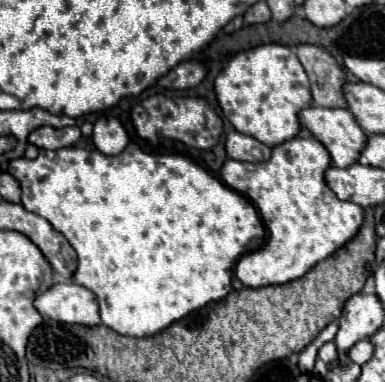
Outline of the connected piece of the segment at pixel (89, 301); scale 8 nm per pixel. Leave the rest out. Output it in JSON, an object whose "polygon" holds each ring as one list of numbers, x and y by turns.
{"polygon":[[73,281,57,283,35,299,35,309,59,323,79,323,85,327,95,327,99,319,97,297]]}

